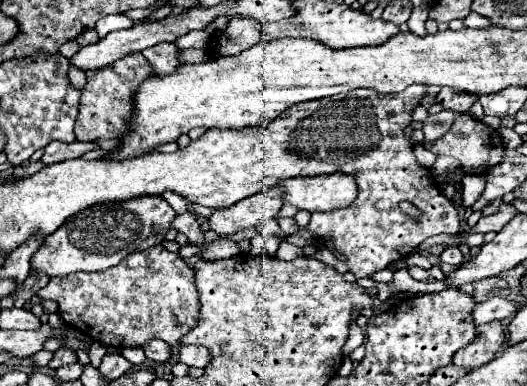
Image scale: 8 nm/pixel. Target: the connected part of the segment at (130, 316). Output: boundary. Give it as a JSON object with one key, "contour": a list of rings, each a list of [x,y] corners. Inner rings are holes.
{"contour":[[[162,245],[132,253],[106,271],[52,277],[36,295],[56,301],[58,315],[68,327],[78,329],[92,341],[120,349],[144,347],[152,339],[162,339],[174,347],[200,319],[194,271],[178,253],[166,251]]]}

